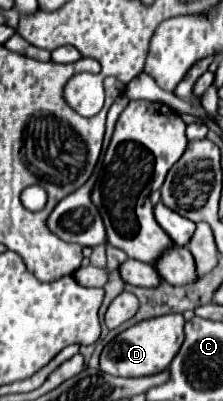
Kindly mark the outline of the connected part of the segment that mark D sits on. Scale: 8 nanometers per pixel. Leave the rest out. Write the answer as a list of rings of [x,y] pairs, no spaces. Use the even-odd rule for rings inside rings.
[[[182,314],[156,316],[154,320],[142,320],[128,330],[120,332],[108,342],[100,354],[100,370],[112,376],[150,376],[166,370],[172,358],[178,354],[184,342],[184,318]]]

